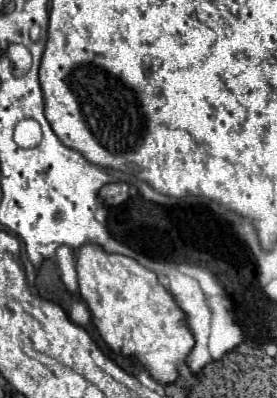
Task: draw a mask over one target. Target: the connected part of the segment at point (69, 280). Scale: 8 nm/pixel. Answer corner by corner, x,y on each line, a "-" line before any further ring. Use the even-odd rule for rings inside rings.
60,245
56,249
56,259
58,259
58,267
60,267
60,275
64,285
68,287
68,291
76,291
78,283
76,283
76,269
74,269
74,255
72,249
66,245

